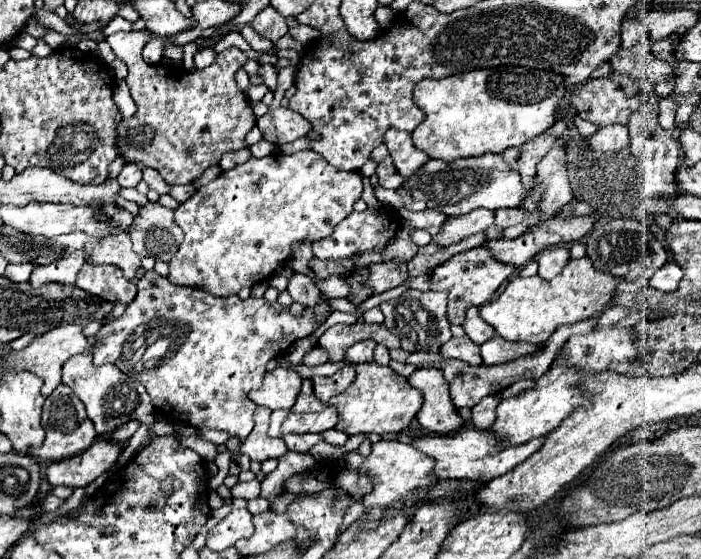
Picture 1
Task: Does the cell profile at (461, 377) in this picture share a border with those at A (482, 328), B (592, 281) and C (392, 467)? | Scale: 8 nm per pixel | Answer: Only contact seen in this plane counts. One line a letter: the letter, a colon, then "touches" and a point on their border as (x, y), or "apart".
A: apart
B: touches (570, 324)
C: apart

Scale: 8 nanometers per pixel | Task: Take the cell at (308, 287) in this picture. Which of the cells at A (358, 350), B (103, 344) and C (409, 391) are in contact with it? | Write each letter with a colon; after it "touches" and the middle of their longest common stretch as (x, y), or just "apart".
A: apart
B: touches (314, 313)
C: apart

